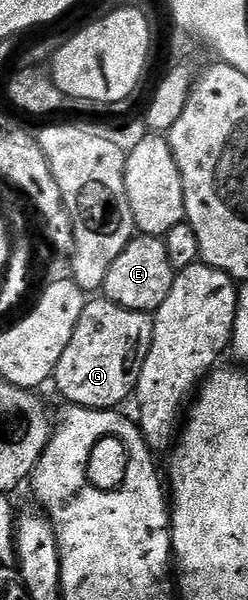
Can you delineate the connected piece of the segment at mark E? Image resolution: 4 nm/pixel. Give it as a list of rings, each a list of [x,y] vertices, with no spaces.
[[[138,234],[128,242],[128,246],[124,246],[120,258],[112,262],[100,292],[105,299],[119,304],[121,308],[153,314],[158,311],[164,298],[168,298],[168,290],[172,290],[175,275],[176,269],[172,266],[165,239],[160,236]]]

